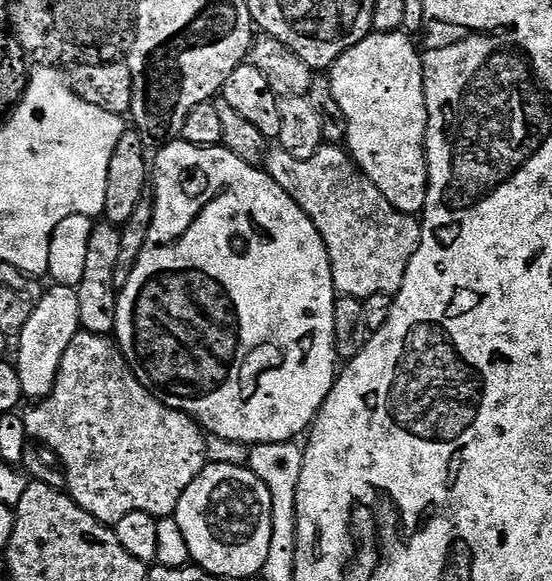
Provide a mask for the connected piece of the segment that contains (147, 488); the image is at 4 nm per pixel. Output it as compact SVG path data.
M79 331L72 339L72 343L68 343L68 351L64 351L64 359L60 359L60 371L56 375L56 383L52 387L52 391L47 397L41 398L37 403L31 405L34 406L24 413L27 438L34 440L35 437L36 440L43 441L62 460L60 468L66 475L66 489L70 498L80 507L84 507L84 511L88 511L88 515L92 515L98 521L103 521L111 527L117 525L120 519L124 519L124 515L132 515L132 511L144 511L159 519L173 518L176 507L180 503L180 495L184 495L188 483L192 483L192 479L196 479L196 475L200 475L200 471L208 463L208 457L206 457L208 437L202 426L186 413L168 407L163 401L151 395L142 386L140 379L136 379L122 350L110 337Z

